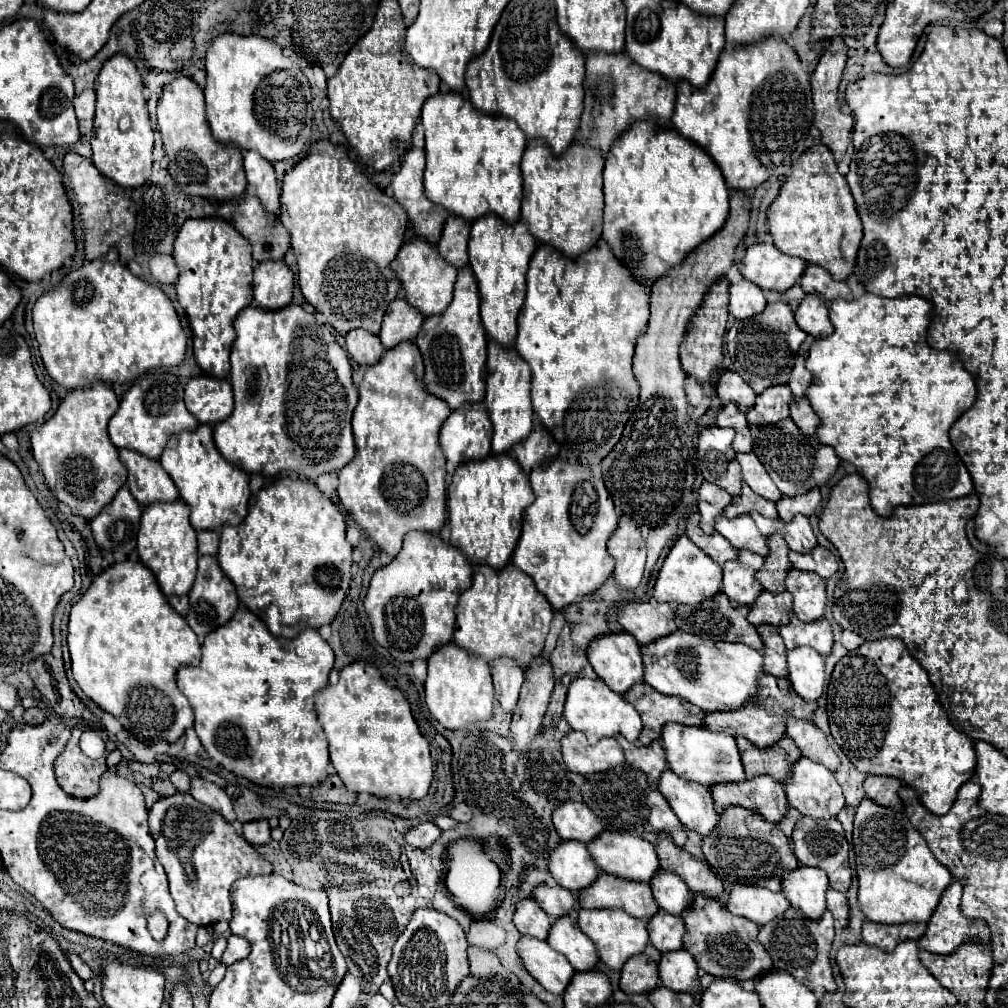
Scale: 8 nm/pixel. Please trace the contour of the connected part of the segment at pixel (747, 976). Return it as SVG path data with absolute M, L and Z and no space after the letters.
M695 894L691 906L681 914L685 922L683 946L693 954L699 968L717 978L735 978L739 982L753 980L773 968L773 962L757 940L759 926L747 918L733 916L717 898Z

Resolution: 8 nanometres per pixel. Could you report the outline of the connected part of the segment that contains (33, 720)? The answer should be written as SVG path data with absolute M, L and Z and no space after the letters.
M39 707L26 709L23 718L25 723L31 726L39 725L46 719L45 712Z

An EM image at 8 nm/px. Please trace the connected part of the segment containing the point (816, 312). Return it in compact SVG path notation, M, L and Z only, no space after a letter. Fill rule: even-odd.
M807 294L799 308L795 310L795 320L801 330L815 338L825 338L833 334L833 326L829 322L829 310L825 302L819 300L815 294Z

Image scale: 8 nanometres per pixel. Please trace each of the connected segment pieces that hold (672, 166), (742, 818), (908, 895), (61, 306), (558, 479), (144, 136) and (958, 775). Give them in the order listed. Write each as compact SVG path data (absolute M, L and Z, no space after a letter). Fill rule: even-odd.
M633 122L613 142L605 162L605 216L603 238L613 248L615 256L647 286L655 278L663 276L671 266L683 262L683 258L699 246L699 242L711 238L729 214L729 190L723 182L723 174L705 150L699 150L693 142L679 136L673 126L657 126L653 122Z
M729 806L719 814L711 834L703 836L701 850L711 870L731 884L753 884L769 890L781 890L783 874L799 866L795 854L789 848L789 840L779 826L767 822L757 812L743 806Z
M863 800L859 804L859 810L855 814L855 828L853 828L853 852L855 852L855 870L857 870L857 880L859 880L859 908L861 912L865 914L867 920L871 922L879 922L879 924L905 924L905 922L927 922L943 894L943 890L953 882L951 874L947 868L939 866L939 862L935 860L935 856L931 854L929 846L923 842L923 836L911 826L911 822L907 822L907 816L901 814L901 812L893 812L893 810L887 810L887 808L881 808L881 806L875 806L875 802L867 802Z
M111 248L105 256L71 270L55 288L45 290L33 306L35 338L43 364L53 380L67 390L101 380L125 384L151 368L171 368L183 362L187 336L167 294L131 274Z
M553 458L543 466L535 466L529 478L533 484L535 502L527 506L523 512L523 530L511 562L535 580L537 590L541 590L541 594L549 598L553 610L561 610L573 604L575 600L591 594L613 574L615 560L607 552L607 540L617 526L617 512L615 512L613 498L605 488L599 466L569 464L561 458Z
M121 52L111 56L97 76L97 112L91 146L97 170L119 186L137 188L151 176L153 128L143 98L143 80L131 58Z
M897 638L865 642L837 662L829 680L827 716L831 736L859 772L903 780L937 816L949 812L957 790L975 774L971 738L951 726L927 672Z

